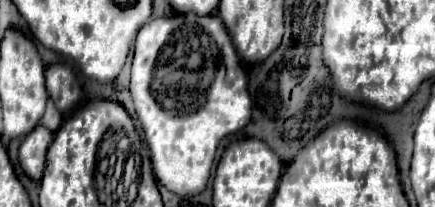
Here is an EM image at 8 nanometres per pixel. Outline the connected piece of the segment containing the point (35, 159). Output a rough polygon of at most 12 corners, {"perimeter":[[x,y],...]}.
{"perimeter":[[38,124],[20,144],[20,166],[42,178],[54,134]]}

